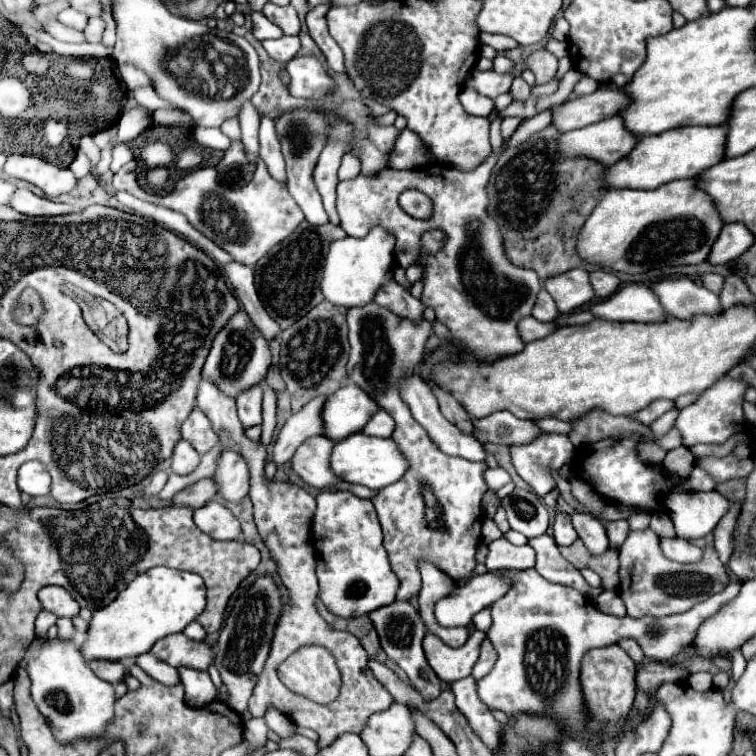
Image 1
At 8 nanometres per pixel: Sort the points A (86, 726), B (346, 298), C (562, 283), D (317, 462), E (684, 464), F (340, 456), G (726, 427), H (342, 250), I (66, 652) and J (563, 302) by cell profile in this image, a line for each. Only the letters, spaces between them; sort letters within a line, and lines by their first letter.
A I
B H
C J
D
E
F
G

